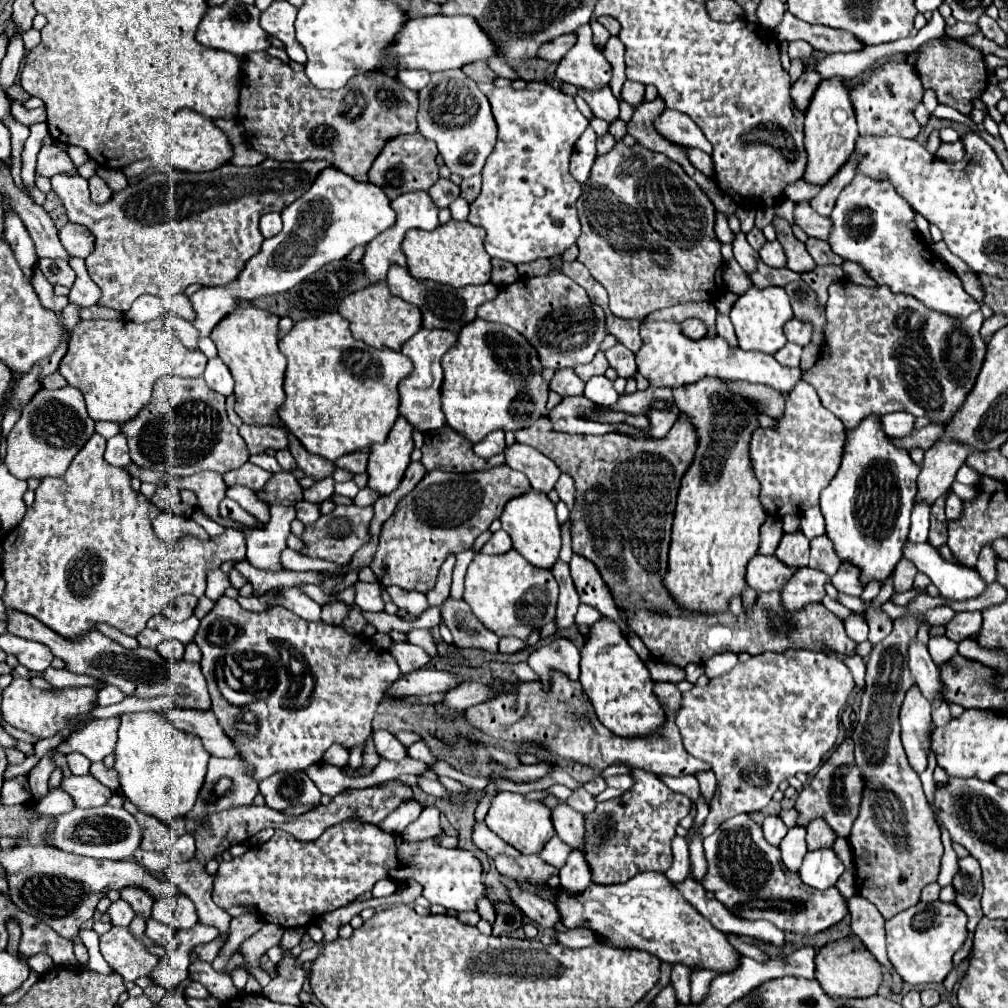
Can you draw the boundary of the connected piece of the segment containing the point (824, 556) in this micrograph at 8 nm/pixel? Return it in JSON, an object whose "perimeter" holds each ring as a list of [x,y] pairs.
{"perimeter":[[[817,536],[815,540],[811,540],[809,566],[815,568],[815,570],[825,572],[827,576],[833,576],[839,570],[841,560],[835,556],[835,550],[831,548],[831,544],[829,544],[829,540],[825,536]]]}

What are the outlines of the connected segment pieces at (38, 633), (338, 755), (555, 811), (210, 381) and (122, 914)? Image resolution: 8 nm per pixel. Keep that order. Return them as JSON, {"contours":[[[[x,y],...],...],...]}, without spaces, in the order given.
{"contours":[[[[7,608],[5,614],[7,614],[7,632],[9,634],[45,644],[53,652],[53,656],[65,660],[67,670],[71,670],[75,674],[87,674],[87,676],[101,680],[103,684],[113,684],[113,686],[121,688],[127,696],[155,698],[159,694],[165,694],[171,698],[173,706],[191,708],[191,710],[211,710],[207,682],[201,674],[199,664],[189,664],[185,660],[179,664],[171,664],[169,660],[163,660],[163,656],[159,656],[155,650],[143,648],[143,646],[139,646],[135,650],[127,650],[121,644],[117,644],[115,640],[103,636],[101,632],[87,632],[87,636],[83,636],[83,640],[63,640],[61,636],[55,636],[55,632],[51,632],[45,624],[41,624],[39,620],[31,618],[19,610]]],[[[333,744],[333,746],[325,752],[323,760],[325,760],[327,764],[333,764],[333,766],[337,766],[337,768],[343,768],[343,764],[347,764],[347,760],[349,760],[349,752],[347,752],[343,746]]],[[[559,802],[557,806],[551,808],[551,822],[557,836],[561,836],[563,842],[567,842],[573,848],[581,848],[583,832],[585,832],[583,814],[575,812],[565,802]]],[[[213,358],[207,362],[205,368],[205,382],[211,390],[223,394],[223,396],[231,396],[233,394],[233,376],[229,372],[229,368],[223,364],[221,358]]],[[[117,900],[111,904],[111,908],[107,910],[111,924],[113,926],[129,926],[131,920],[135,918],[135,912],[131,912],[131,906],[125,900]]]]}

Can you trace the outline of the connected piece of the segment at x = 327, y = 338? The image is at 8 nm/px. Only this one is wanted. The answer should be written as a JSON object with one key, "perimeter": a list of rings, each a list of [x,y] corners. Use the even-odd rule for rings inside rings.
{"perimeter":[[[323,314],[319,318],[301,320],[293,330],[279,342],[281,354],[287,358],[285,374],[285,394],[287,400],[279,410],[281,420],[287,430],[305,446],[307,452],[319,454],[331,462],[339,456],[369,448],[387,440],[395,420],[399,418],[399,392],[397,386],[413,370],[413,364],[407,356],[393,350],[377,350],[359,342],[351,336],[349,324],[339,314]]]}

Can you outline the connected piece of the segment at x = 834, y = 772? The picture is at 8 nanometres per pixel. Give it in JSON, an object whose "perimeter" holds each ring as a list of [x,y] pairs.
{"perimeter":[[[847,738],[841,746],[837,746],[837,750],[829,756],[829,760],[817,770],[817,774],[811,778],[809,784],[803,786],[803,790],[799,792],[797,800],[795,800],[795,810],[797,810],[797,826],[807,828],[809,820],[815,818],[823,818],[831,830],[835,832],[837,838],[847,838],[851,832],[851,826],[859,814],[859,806],[861,806],[861,796],[863,796],[863,774],[855,764],[853,758],[853,740]]]}

